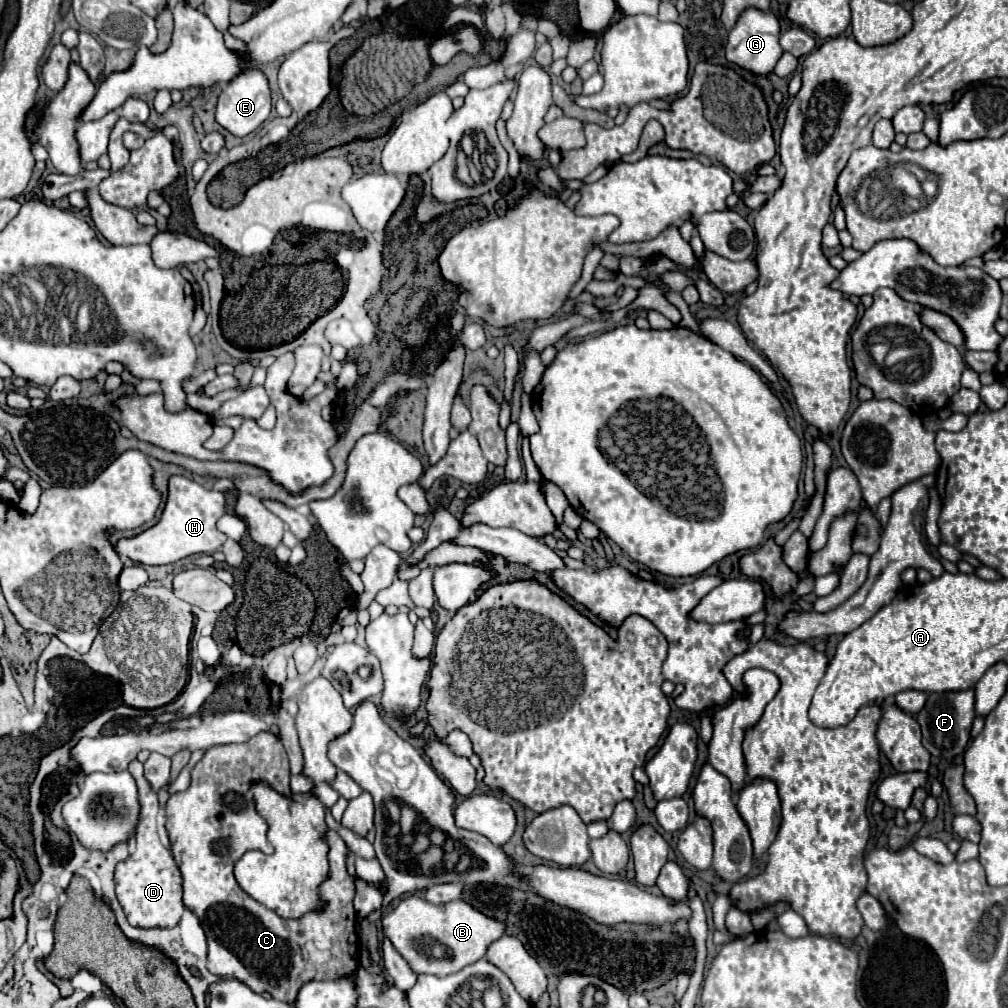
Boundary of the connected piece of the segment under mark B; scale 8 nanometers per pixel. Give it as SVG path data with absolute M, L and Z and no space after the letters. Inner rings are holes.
M408 896L400 900L400 904L382 918L382 932L416 974L448 976L484 958L488 946L506 934L506 922L486 916L484 912L470 906L466 900L454 900L438 906L438 904L430 904L420 896ZM424 936L432 938L436 944L444 948L446 952L444 958L426 956L424 952L420 952L418 944Z

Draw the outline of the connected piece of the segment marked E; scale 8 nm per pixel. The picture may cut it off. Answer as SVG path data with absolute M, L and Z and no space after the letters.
M252 66L242 70L238 76L234 76L230 82L220 86L220 96L216 104L216 122L226 128L230 134L242 138L252 134L268 116L272 110L272 94L266 74L260 66Z

